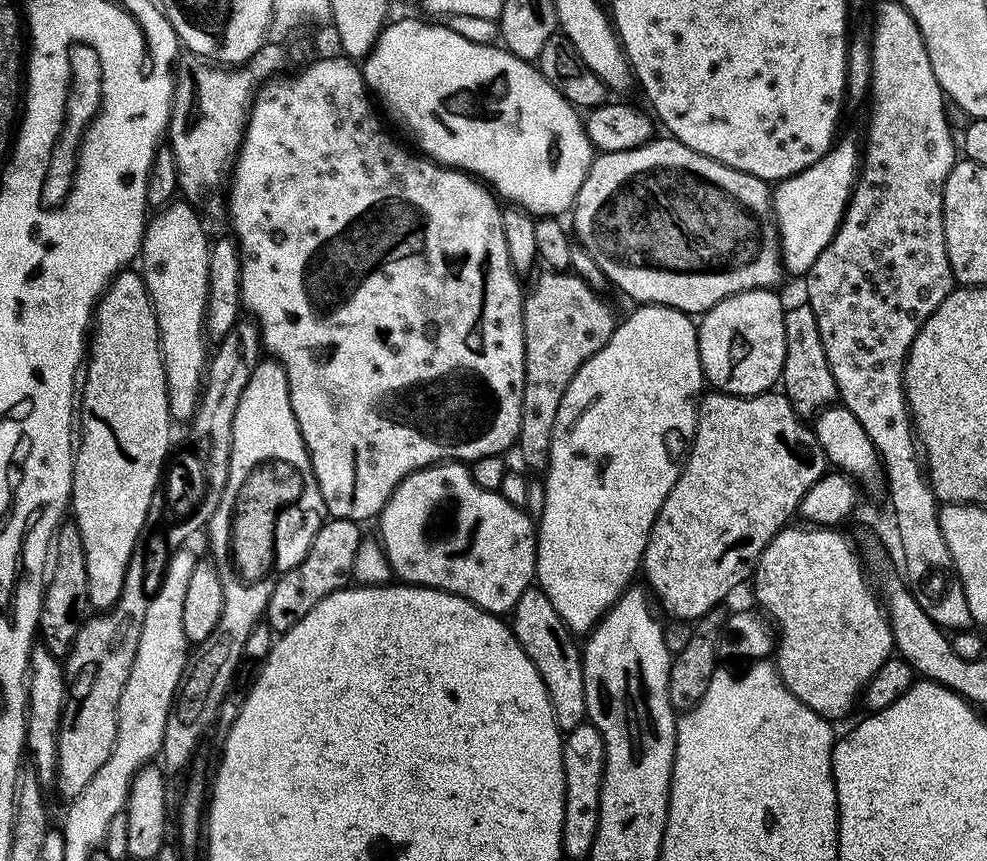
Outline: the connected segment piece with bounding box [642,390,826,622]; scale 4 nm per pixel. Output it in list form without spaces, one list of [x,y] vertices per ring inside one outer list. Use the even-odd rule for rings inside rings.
[[[712,390],[701,399],[700,420],[686,457],[686,470],[656,516],[642,561],[642,576],[644,572],[655,603],[660,603],[670,615],[691,622],[709,615],[715,604],[722,603],[753,575],[762,550],[791,521],[788,519],[797,515],[810,486],[826,472],[822,446],[815,431],[804,424],[807,423],[797,416],[788,397],[776,390],[761,396],[730,396]]]

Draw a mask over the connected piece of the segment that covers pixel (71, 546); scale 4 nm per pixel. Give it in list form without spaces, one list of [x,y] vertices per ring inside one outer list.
[[[66,522],[61,525],[56,538],[57,550],[59,562],[56,568],[54,566],[51,569],[48,583],[45,585],[38,630],[43,645],[50,649],[53,655],[62,658],[72,647],[72,642],[78,630],[88,619],[92,607],[89,602],[85,550],[82,546],[81,534],[73,523]]]

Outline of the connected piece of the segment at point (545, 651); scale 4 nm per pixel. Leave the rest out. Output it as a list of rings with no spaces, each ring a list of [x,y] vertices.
[[[539,586],[527,588],[522,598],[518,598],[510,613],[510,627],[546,686],[546,694],[550,698],[550,706],[561,733],[566,734],[574,730],[574,726],[585,723],[588,707],[581,649],[572,641],[575,640],[573,633],[569,632],[558,610],[554,610],[550,598],[546,598]]]

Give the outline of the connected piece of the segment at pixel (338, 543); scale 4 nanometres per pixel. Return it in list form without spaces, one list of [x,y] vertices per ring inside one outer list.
[[[328,518],[325,521],[325,524],[310,536],[308,552],[302,562],[282,574],[270,594],[268,604],[264,607],[263,619],[273,633],[283,634],[298,626],[298,622],[302,622],[302,618],[306,618],[306,614],[310,614],[310,610],[314,610],[314,606],[322,602],[322,598],[334,594],[349,583],[354,554],[358,554],[362,539],[361,525],[355,520]]]

